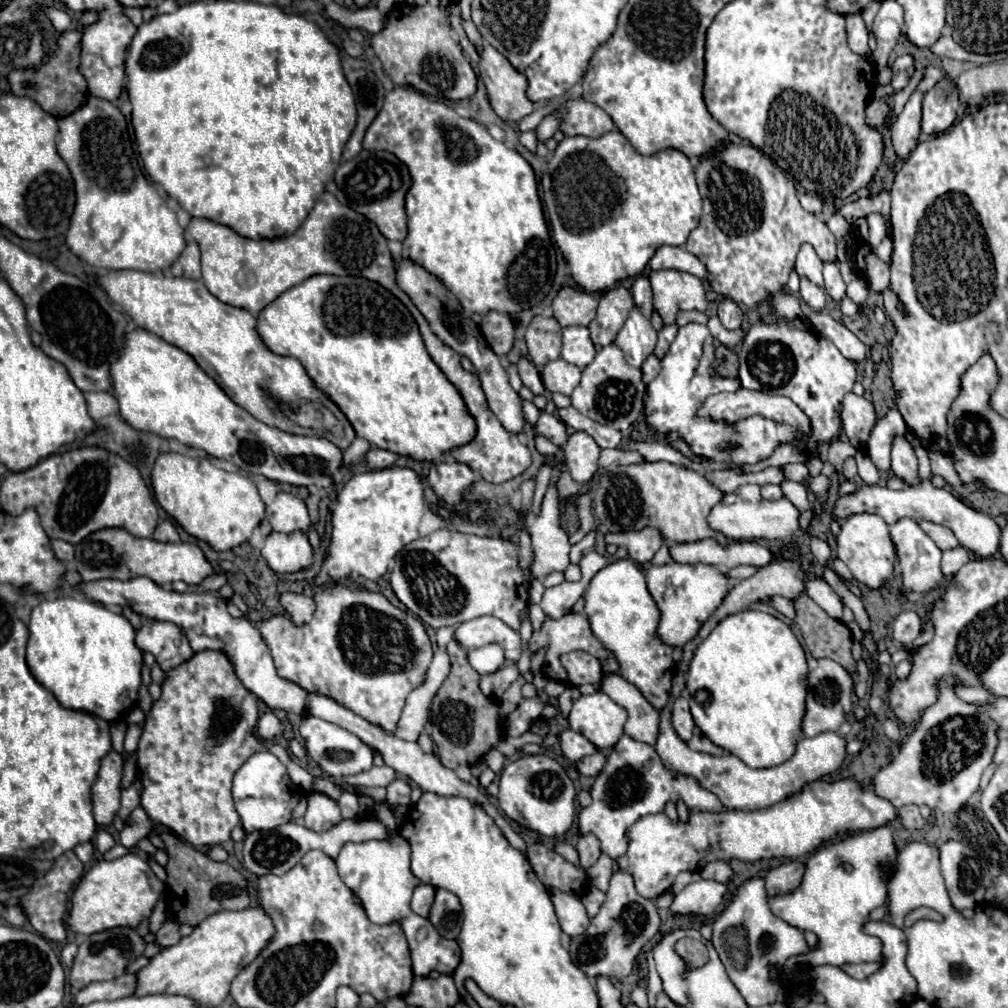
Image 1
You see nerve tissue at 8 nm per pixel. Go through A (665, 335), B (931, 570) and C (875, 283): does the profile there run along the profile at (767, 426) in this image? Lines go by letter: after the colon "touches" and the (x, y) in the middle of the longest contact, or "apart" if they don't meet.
A: touches (671, 343)
B: apart
C: apart

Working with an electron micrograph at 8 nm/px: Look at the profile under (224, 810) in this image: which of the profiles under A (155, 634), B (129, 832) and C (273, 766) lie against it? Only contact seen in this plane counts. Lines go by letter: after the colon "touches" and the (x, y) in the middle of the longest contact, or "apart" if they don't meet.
A: touches (182, 662)
B: touches (147, 815)
C: touches (244, 762)

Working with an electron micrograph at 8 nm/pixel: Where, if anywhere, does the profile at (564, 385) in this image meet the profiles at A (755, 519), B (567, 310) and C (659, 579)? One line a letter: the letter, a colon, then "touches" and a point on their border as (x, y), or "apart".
A: apart
B: apart
C: apart

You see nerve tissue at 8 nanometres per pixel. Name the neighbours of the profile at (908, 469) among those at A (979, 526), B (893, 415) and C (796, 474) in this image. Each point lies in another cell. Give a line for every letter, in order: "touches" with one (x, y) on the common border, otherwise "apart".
A: touches (916, 487)
B: touches (891, 449)
C: apart

